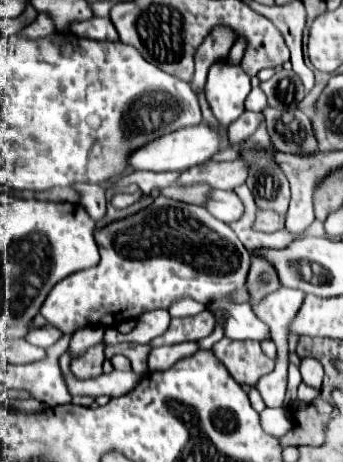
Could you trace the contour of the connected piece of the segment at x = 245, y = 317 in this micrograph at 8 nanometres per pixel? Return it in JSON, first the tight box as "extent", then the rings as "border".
{"extent":[207,297,271,341],"border":[[[221,297],[207,305],[209,311],[223,309],[225,311],[225,335],[231,339],[255,339],[255,341],[267,341],[271,339],[271,329],[251,311],[249,303],[233,305],[227,297]]]}

